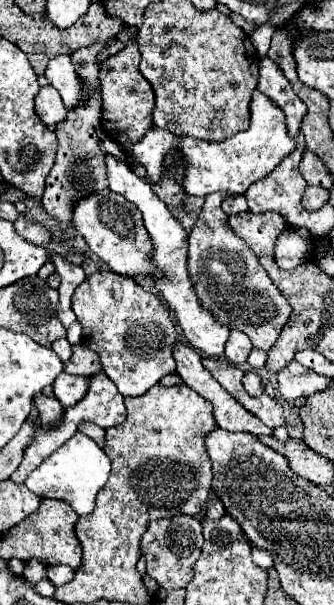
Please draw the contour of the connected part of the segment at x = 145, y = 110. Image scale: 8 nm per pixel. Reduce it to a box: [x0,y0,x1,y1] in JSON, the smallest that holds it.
[100,28,154,146]

